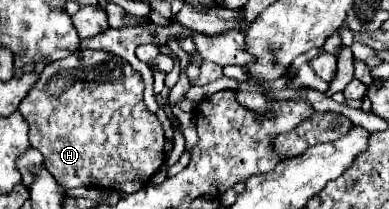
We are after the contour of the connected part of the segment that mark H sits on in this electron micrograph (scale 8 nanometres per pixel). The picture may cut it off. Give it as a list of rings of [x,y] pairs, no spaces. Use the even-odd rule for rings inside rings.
[[[78,50],[42,70],[28,96],[20,102],[18,112],[30,124],[28,136],[32,148],[44,154],[48,172],[62,186],[96,186],[116,192],[136,192],[150,184],[152,174],[156,174],[164,162],[164,130],[160,120],[144,106],[142,92],[142,76],[122,58],[98,50]]]

